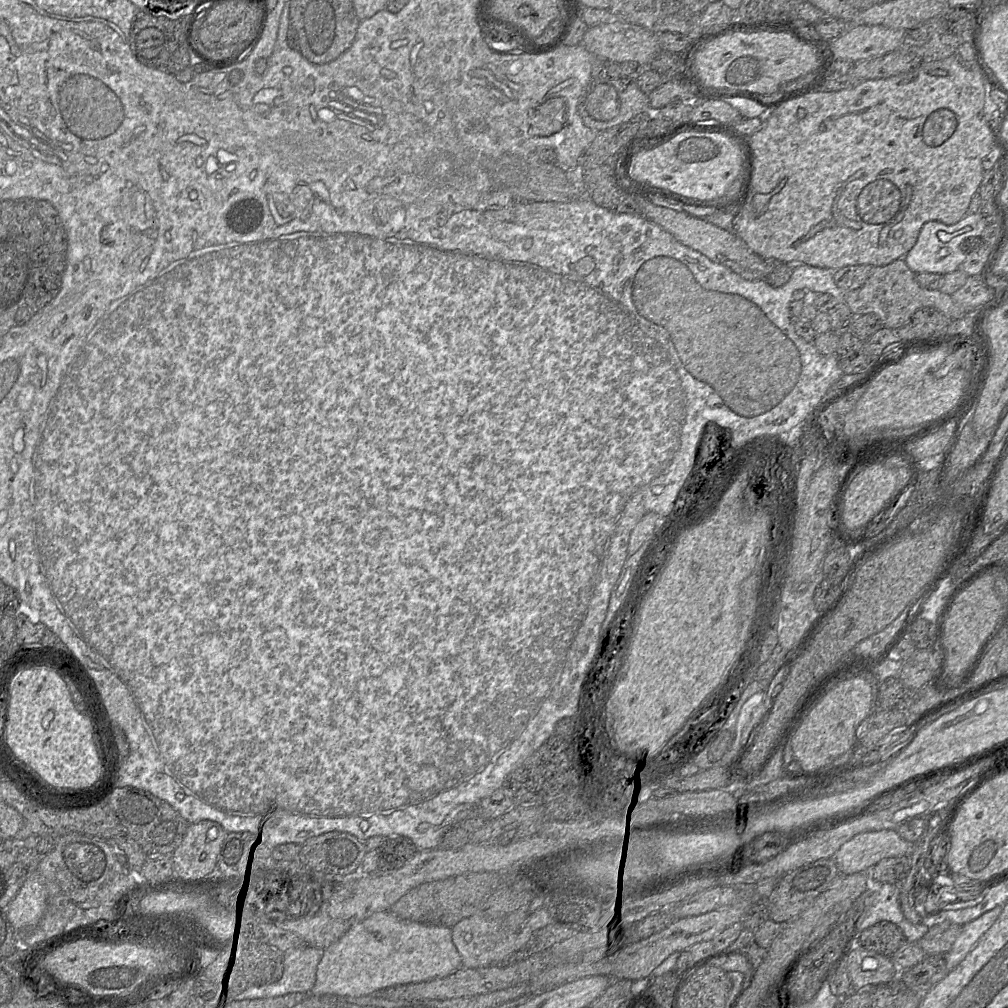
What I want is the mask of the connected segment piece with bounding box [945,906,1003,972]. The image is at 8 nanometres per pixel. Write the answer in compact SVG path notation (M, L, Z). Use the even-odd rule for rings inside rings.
M1003 906L984 913L977 919L962 926L962 931L951 949L945 954L945 971L952 971L971 951L983 934L1002 913Z

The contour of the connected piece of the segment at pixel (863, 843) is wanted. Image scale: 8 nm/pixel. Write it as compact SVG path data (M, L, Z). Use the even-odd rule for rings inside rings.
M896 830L863 832L844 843L833 859L840 874L869 873L885 858L910 857L912 847Z

